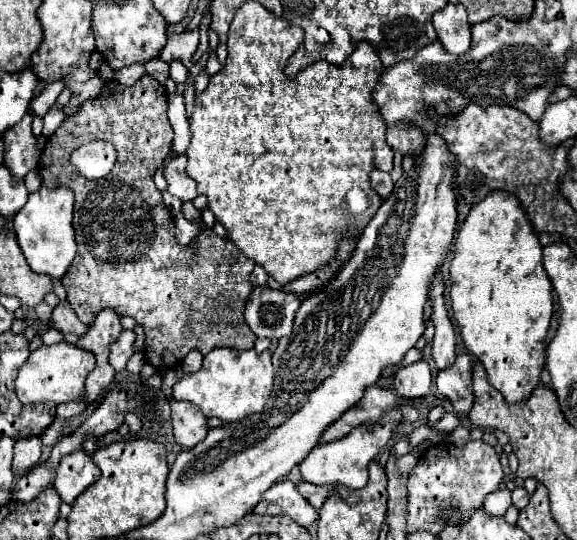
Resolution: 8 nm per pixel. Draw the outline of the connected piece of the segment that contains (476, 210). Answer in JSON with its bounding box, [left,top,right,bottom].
[449,190,553,402]

